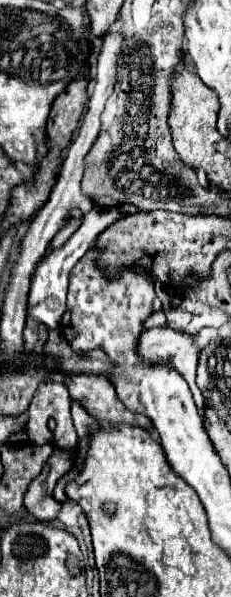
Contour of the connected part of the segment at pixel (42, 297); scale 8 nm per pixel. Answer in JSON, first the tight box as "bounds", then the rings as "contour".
{"bounds":[27,207,125,329],"contour":[[[93,207],[85,219],[83,225],[59,247],[53,249],[37,267],[35,275],[33,275],[33,283],[31,283],[31,293],[29,293],[29,309],[27,315],[35,317],[37,321],[45,323],[47,329],[57,329],[61,323],[61,317],[65,313],[65,295],[67,295],[67,285],[69,285],[69,271],[73,269],[73,265],[87,253],[87,249],[93,245],[93,241],[101,235],[101,231],[105,231],[109,225],[113,225],[117,219],[125,217],[125,211],[119,207]]]}

